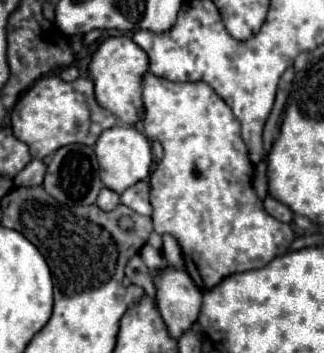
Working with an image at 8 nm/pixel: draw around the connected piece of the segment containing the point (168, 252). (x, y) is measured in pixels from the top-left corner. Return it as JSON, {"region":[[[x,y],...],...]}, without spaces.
{"region":[[[162,235],[162,257],[166,261],[168,267],[174,269],[184,269],[184,259],[182,259],[182,249],[178,245],[178,241],[172,235]]]}

